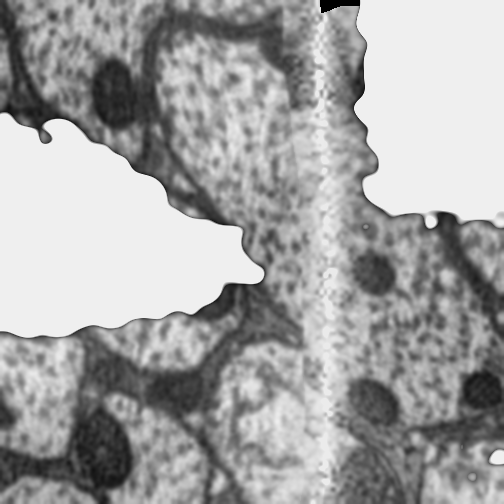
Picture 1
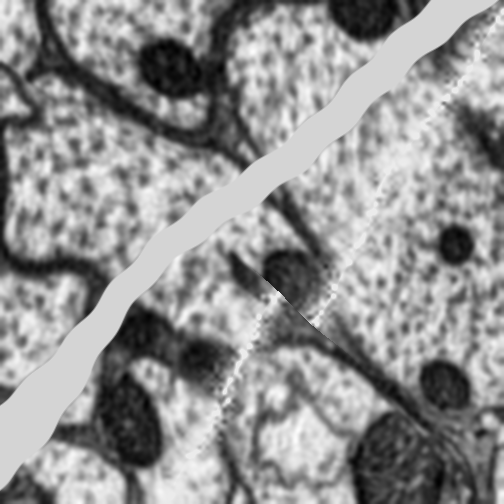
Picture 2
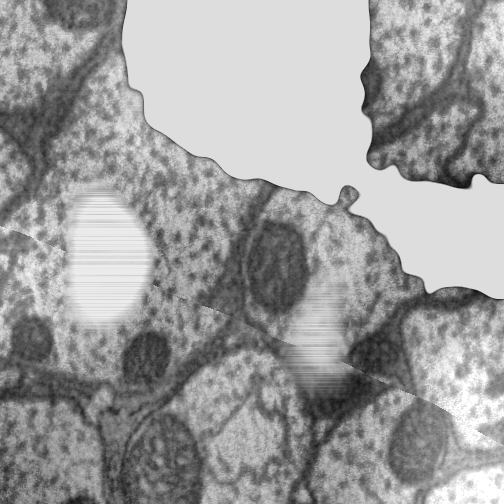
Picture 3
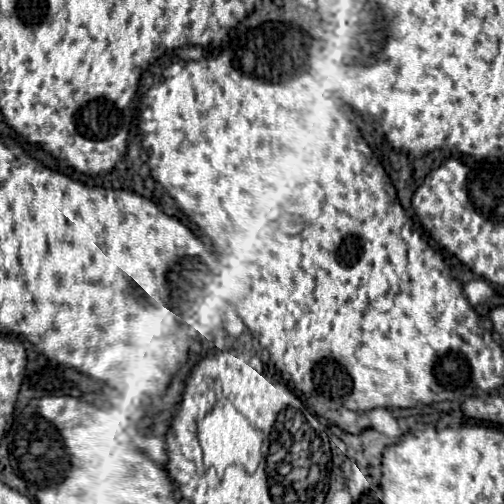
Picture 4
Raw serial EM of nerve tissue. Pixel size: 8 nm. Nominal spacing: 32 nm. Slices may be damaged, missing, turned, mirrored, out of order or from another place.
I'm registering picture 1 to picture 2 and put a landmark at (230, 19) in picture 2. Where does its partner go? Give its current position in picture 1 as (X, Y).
(155, 39)

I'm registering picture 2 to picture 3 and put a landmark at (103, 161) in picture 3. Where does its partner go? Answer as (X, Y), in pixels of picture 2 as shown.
(447, 197)

